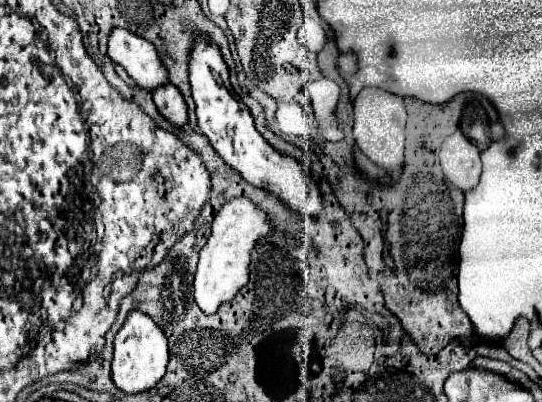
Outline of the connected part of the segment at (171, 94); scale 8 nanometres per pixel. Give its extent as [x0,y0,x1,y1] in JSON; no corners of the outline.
[152,84,188,128]

